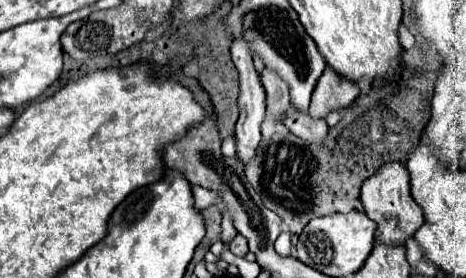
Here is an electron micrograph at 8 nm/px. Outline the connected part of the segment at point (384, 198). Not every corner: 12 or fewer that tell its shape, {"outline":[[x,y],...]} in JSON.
{"outline":[[398,161],[362,183],[376,237],[404,245],[424,223]]}

